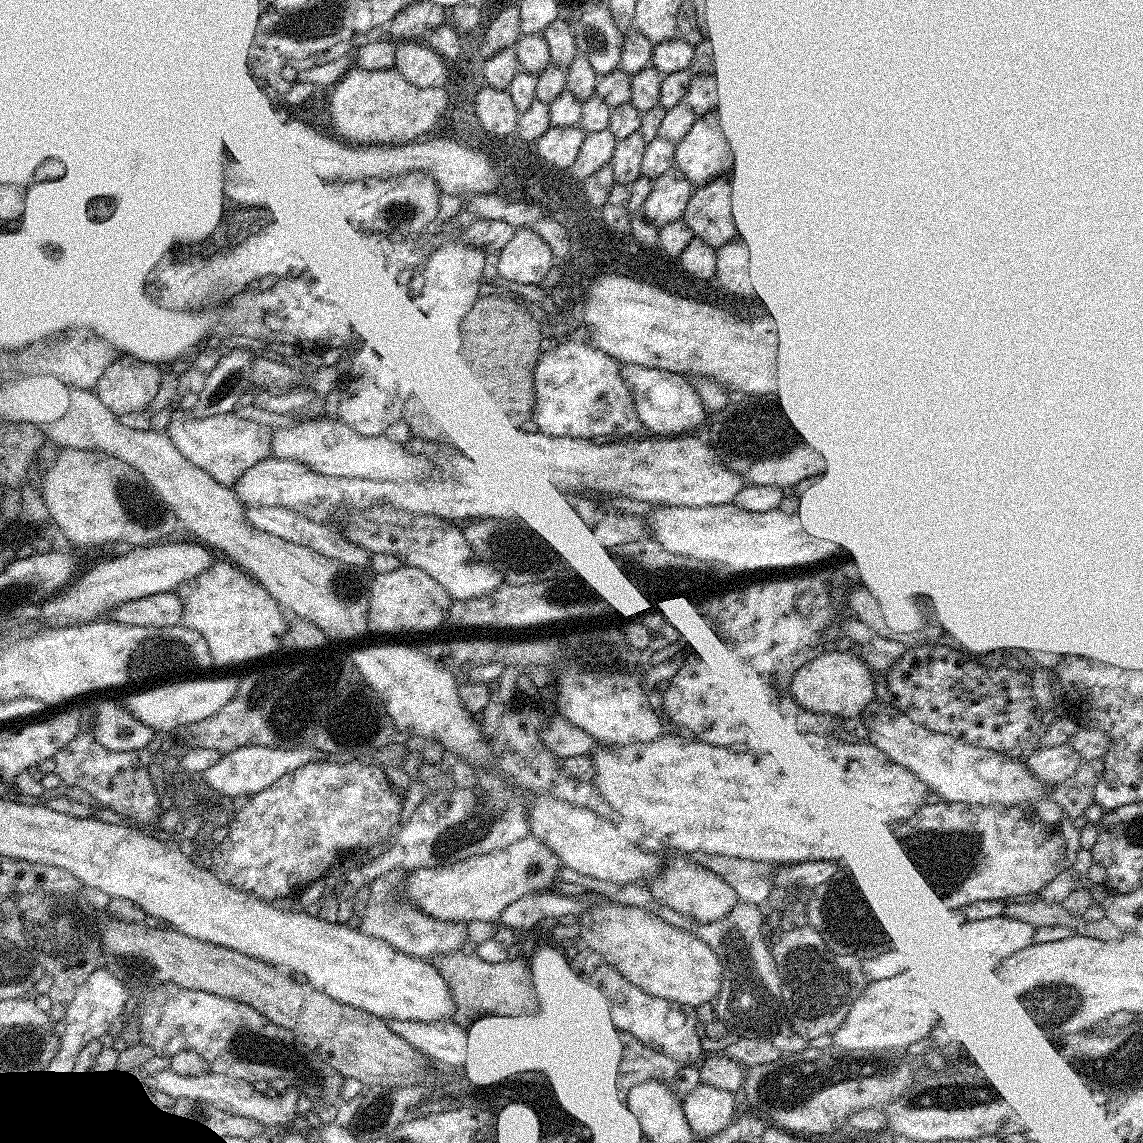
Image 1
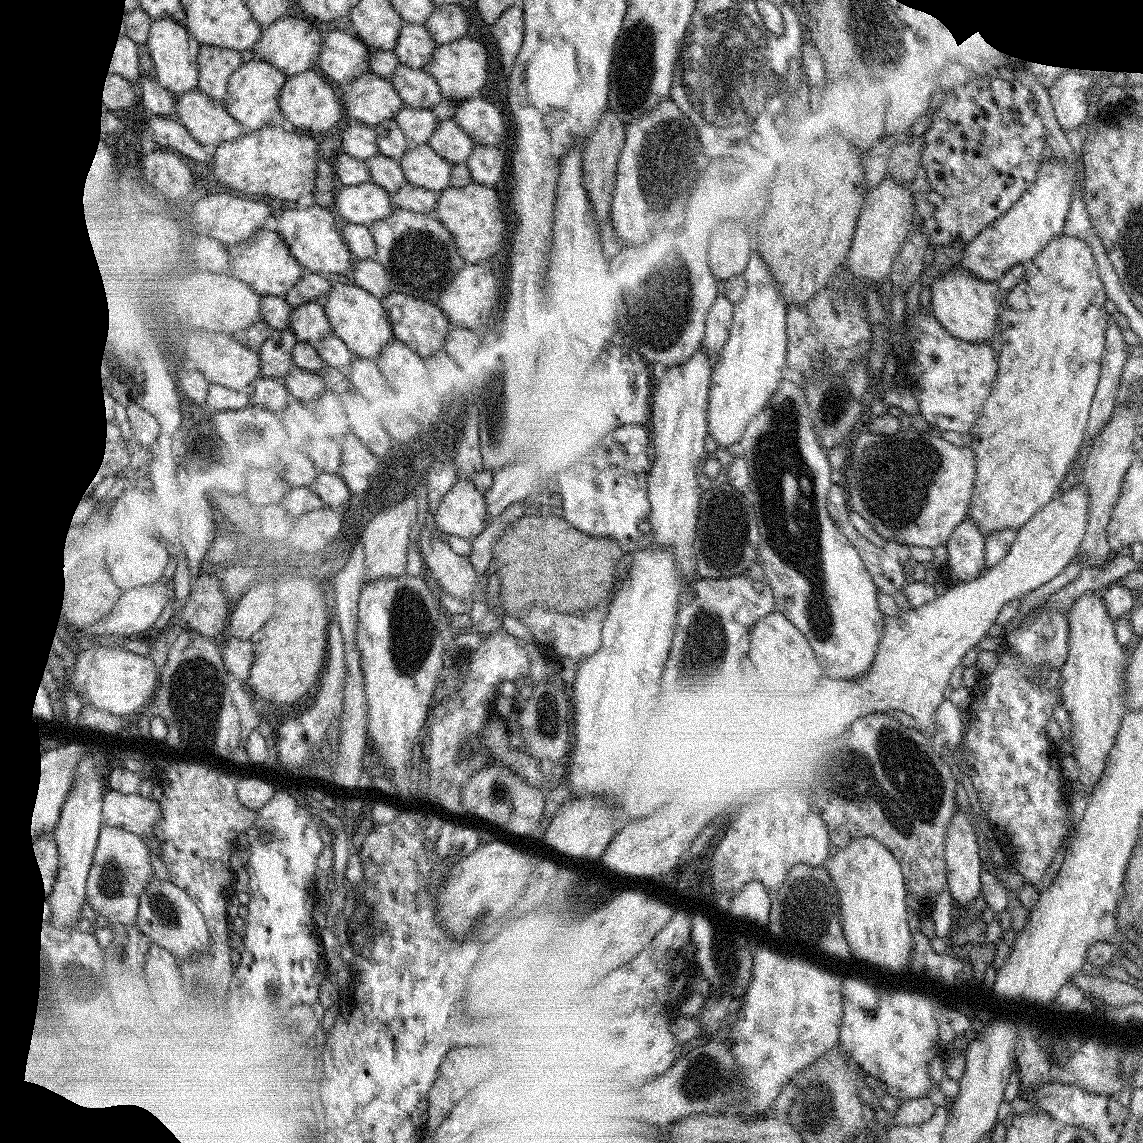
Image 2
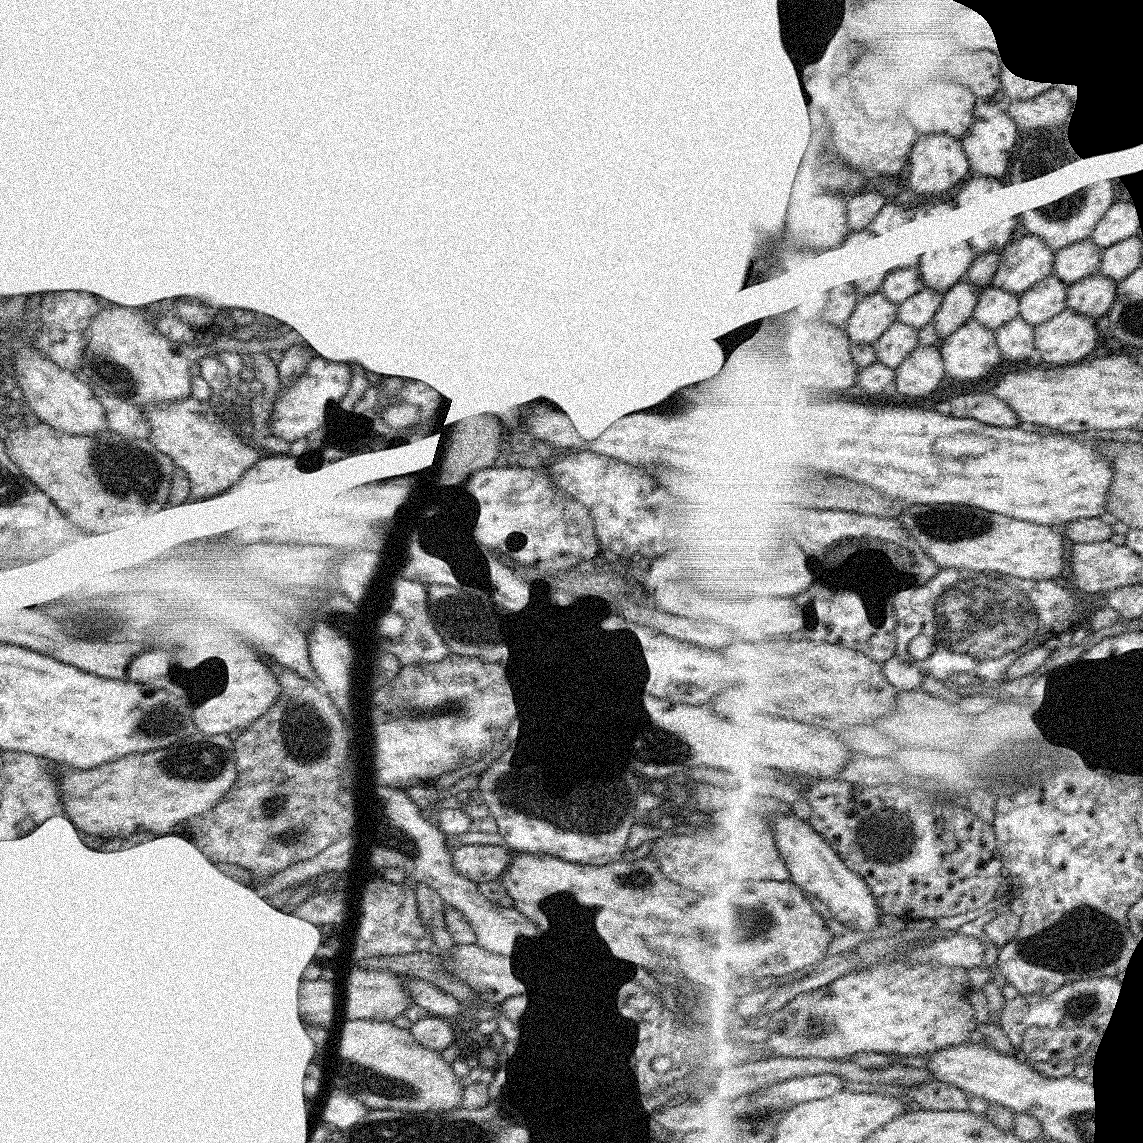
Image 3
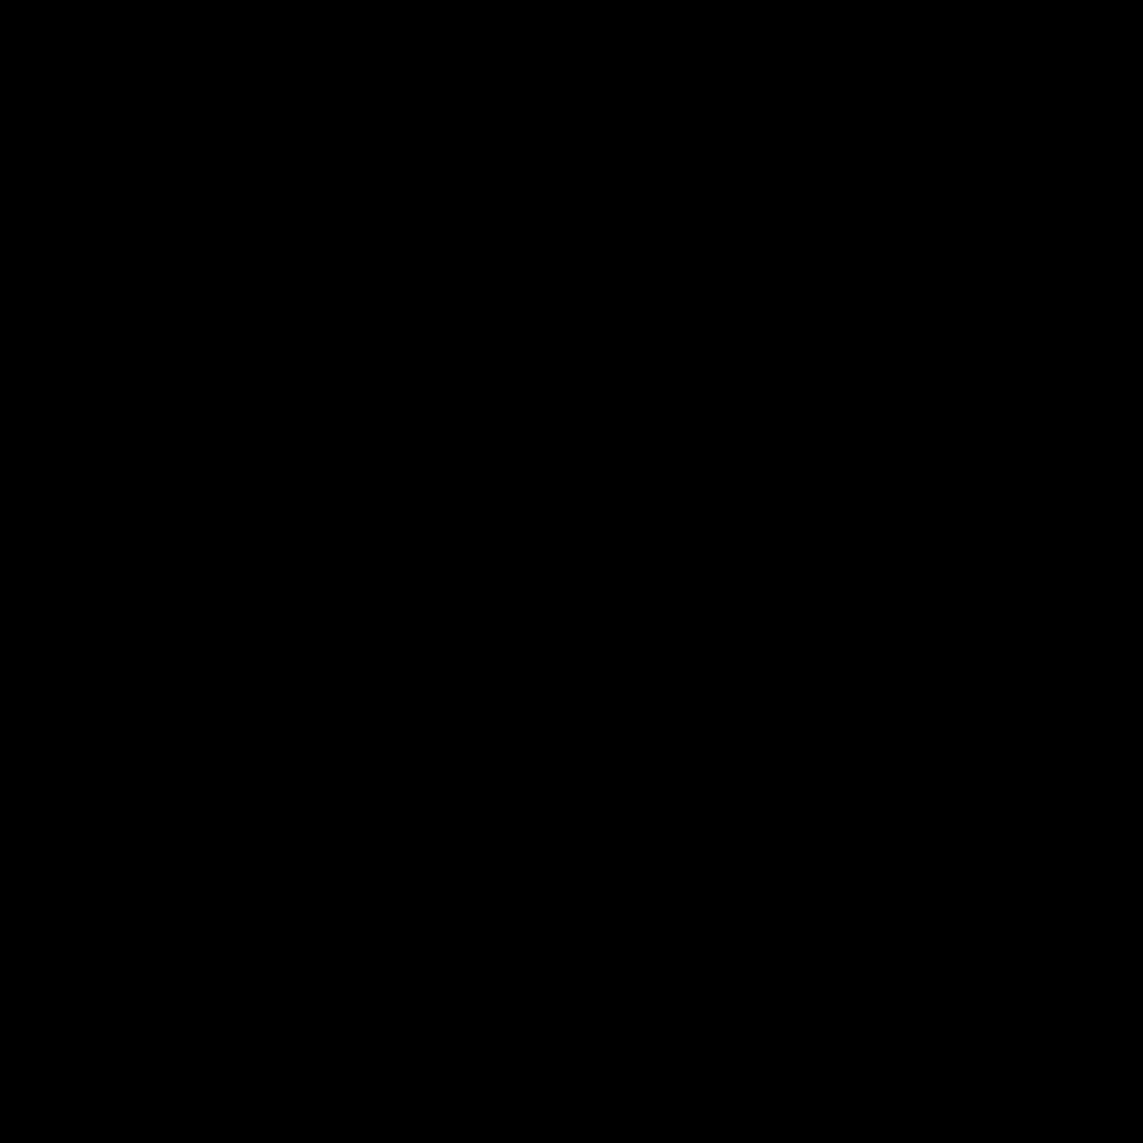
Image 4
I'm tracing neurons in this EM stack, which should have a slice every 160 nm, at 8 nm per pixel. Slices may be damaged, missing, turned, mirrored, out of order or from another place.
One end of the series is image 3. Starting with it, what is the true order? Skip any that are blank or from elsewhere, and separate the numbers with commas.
3, 2, 1

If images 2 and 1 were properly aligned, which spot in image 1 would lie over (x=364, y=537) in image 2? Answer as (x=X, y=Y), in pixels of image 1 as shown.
(x=496, y=149)

